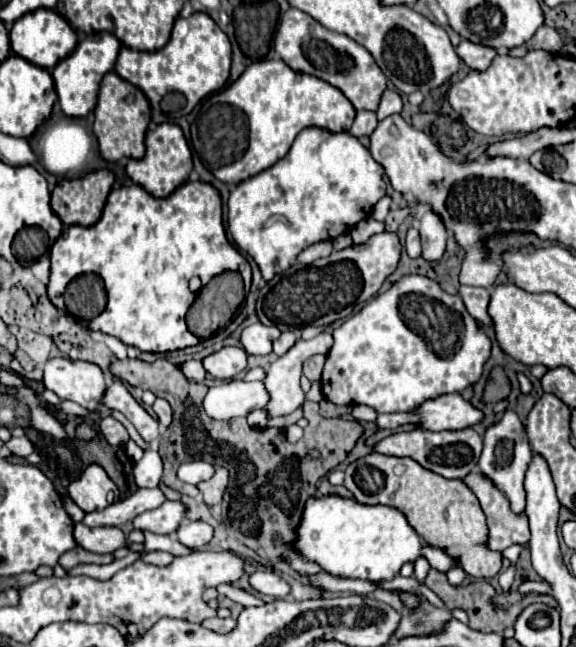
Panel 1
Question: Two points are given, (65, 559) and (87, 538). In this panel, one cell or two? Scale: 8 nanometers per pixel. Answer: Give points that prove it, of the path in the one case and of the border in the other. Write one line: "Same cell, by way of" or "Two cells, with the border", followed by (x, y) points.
Two cells, with the border (78, 546), (83, 547), (83, 549), (87, 549), (87, 551), (91, 551), (91, 553), (98, 554)

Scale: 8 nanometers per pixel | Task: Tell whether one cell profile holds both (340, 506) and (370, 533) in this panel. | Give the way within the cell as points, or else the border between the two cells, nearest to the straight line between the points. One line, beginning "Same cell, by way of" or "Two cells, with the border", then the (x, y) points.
Same cell, by way of (356, 519)

